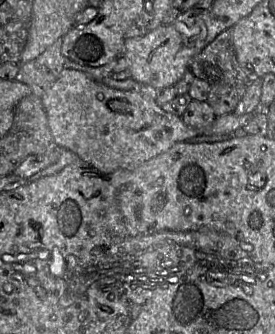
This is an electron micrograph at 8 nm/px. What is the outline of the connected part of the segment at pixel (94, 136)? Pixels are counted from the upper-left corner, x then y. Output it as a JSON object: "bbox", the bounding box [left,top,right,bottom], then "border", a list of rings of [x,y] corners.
{"bbox":[41,69,255,173],"border":[[[64,69],[56,80],[41,95],[48,125],[56,146],[75,153],[90,167],[111,173],[116,170],[133,170],[144,162],[167,151],[178,142],[187,142],[198,135],[232,136],[242,133],[243,127],[253,118],[255,113],[235,115],[233,113],[217,116],[210,129],[194,129],[172,113],[164,111],[157,102],[139,92],[122,91],[111,88],[93,79],[83,72]]]}

